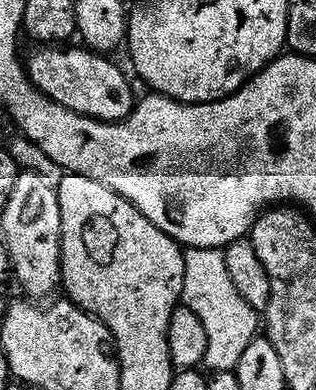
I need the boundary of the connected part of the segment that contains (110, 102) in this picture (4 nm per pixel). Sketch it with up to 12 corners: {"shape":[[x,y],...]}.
{"shape":[[39,48],[34,88],[82,117],[115,123],[136,96],[109,56]]}

